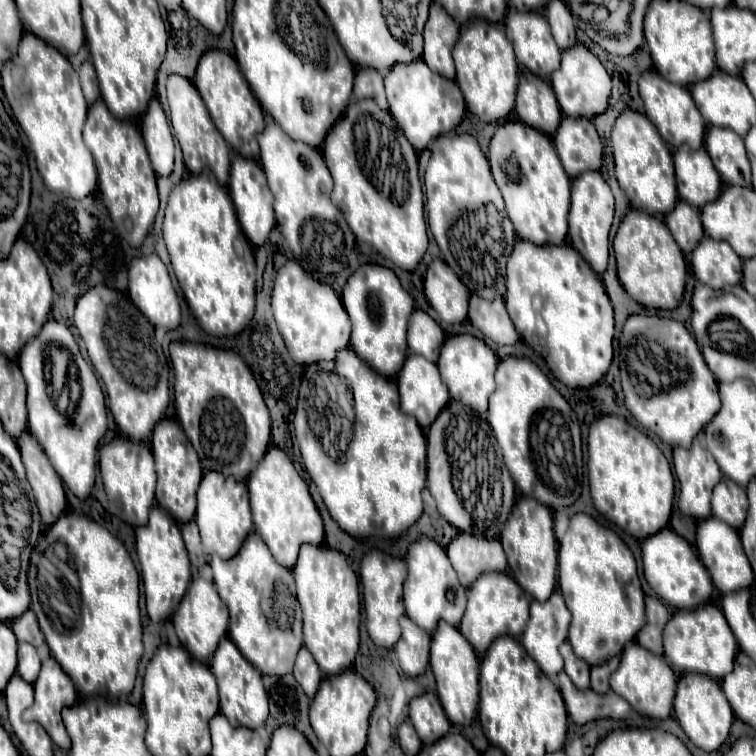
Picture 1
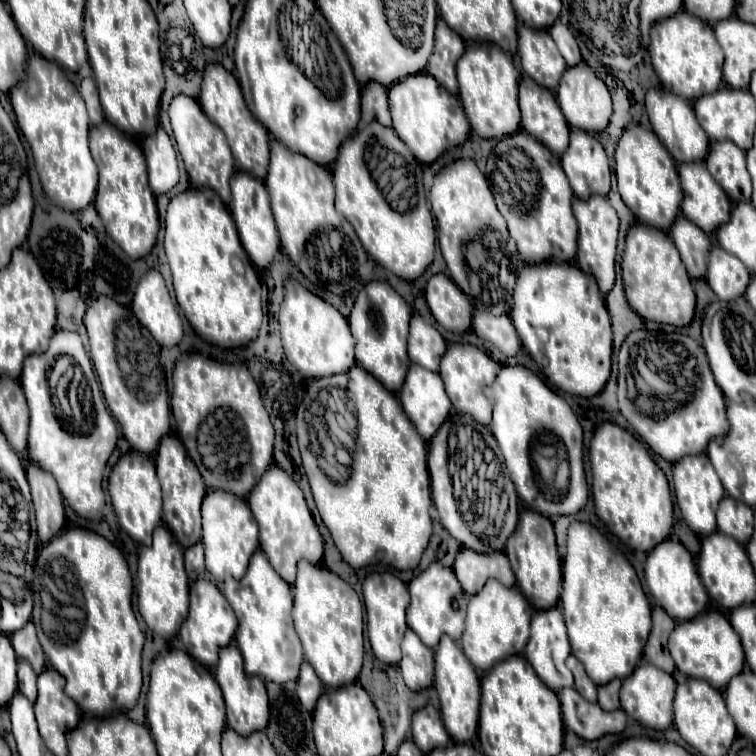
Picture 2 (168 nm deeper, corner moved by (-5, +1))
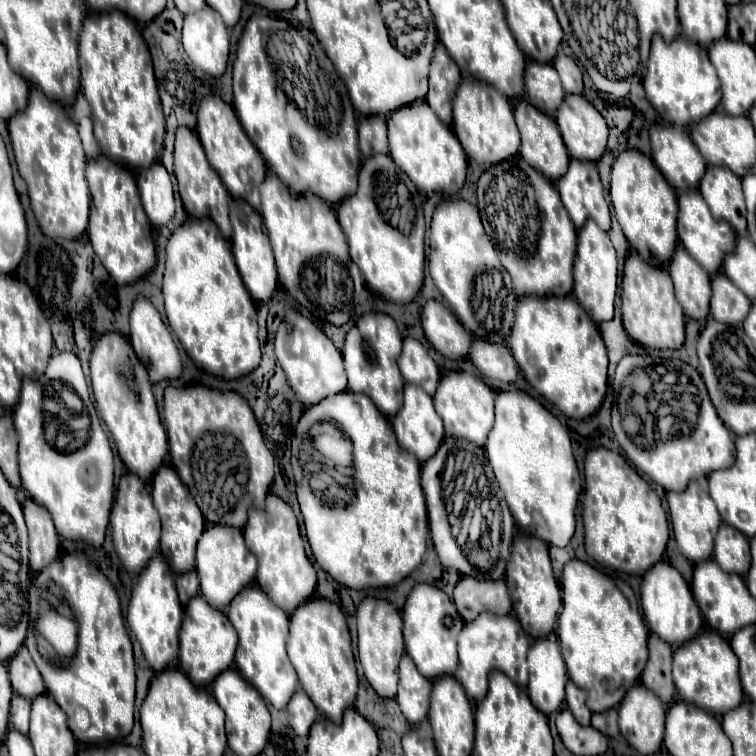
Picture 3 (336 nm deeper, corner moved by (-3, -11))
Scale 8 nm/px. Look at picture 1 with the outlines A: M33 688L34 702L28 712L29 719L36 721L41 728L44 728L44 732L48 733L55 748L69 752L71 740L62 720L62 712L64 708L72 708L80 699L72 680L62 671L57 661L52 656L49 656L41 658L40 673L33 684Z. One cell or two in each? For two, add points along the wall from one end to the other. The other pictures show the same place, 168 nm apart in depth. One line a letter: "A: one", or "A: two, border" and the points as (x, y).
A: one

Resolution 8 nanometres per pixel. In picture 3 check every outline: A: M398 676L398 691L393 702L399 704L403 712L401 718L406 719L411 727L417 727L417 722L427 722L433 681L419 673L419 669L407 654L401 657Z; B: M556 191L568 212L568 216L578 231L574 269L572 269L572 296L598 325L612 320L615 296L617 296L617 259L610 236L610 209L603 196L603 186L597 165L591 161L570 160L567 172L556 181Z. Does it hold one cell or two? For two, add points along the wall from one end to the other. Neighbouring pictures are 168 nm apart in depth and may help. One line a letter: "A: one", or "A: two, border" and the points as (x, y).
A: one
B: two, border (578, 231), (591, 218), (607, 233)

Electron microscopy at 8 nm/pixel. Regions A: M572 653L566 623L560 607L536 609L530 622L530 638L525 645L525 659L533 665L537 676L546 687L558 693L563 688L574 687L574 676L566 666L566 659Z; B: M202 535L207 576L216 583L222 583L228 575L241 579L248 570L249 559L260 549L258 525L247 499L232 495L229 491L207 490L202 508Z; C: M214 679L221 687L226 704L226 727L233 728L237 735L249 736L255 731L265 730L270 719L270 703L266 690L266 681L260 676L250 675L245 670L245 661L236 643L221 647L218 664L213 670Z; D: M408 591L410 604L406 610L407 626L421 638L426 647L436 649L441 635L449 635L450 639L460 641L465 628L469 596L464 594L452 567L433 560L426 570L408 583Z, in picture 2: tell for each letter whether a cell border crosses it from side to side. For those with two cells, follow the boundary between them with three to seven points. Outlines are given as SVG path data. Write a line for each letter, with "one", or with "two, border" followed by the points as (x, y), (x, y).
A: one
B: one
C: one
D: one

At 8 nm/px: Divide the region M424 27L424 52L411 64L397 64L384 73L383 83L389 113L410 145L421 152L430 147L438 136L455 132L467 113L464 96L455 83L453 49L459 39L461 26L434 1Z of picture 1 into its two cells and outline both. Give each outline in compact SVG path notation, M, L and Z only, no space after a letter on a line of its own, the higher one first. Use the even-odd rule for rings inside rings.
M436 1L431 4L429 12L423 32L424 52L421 59L434 73L455 80L453 49L462 27Z
M421 58L411 64L395 65L384 73L383 83L389 113L415 151L424 151L438 136L455 132L467 113L464 96L455 80L434 73Z

